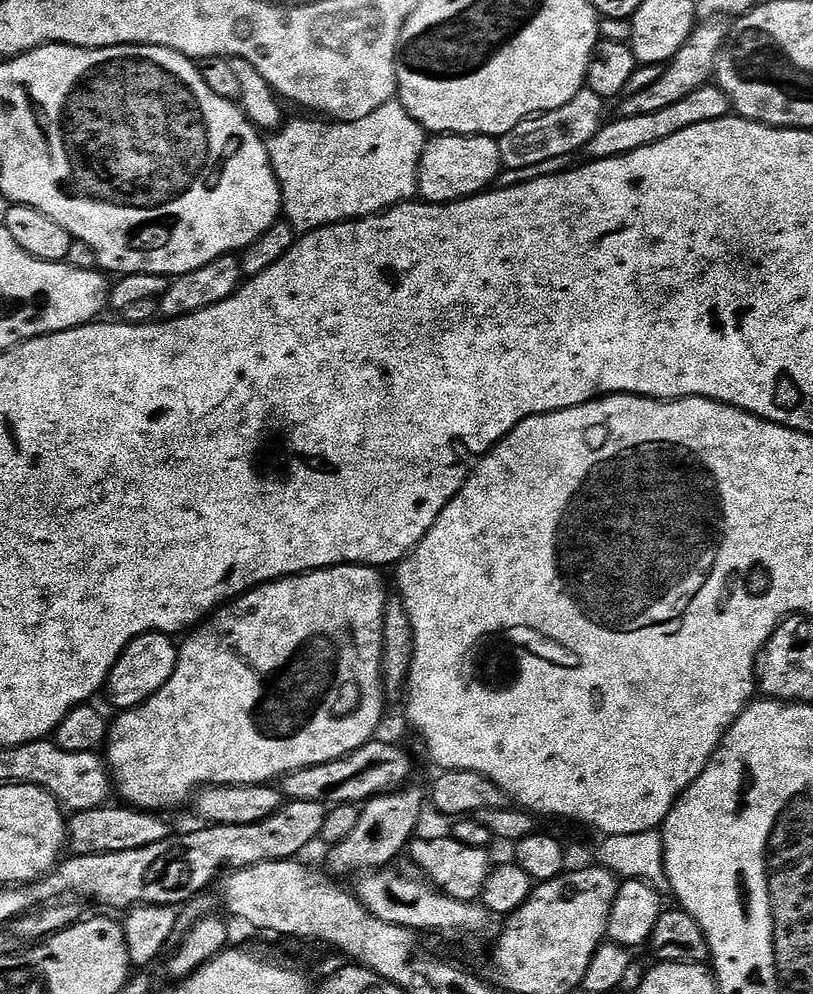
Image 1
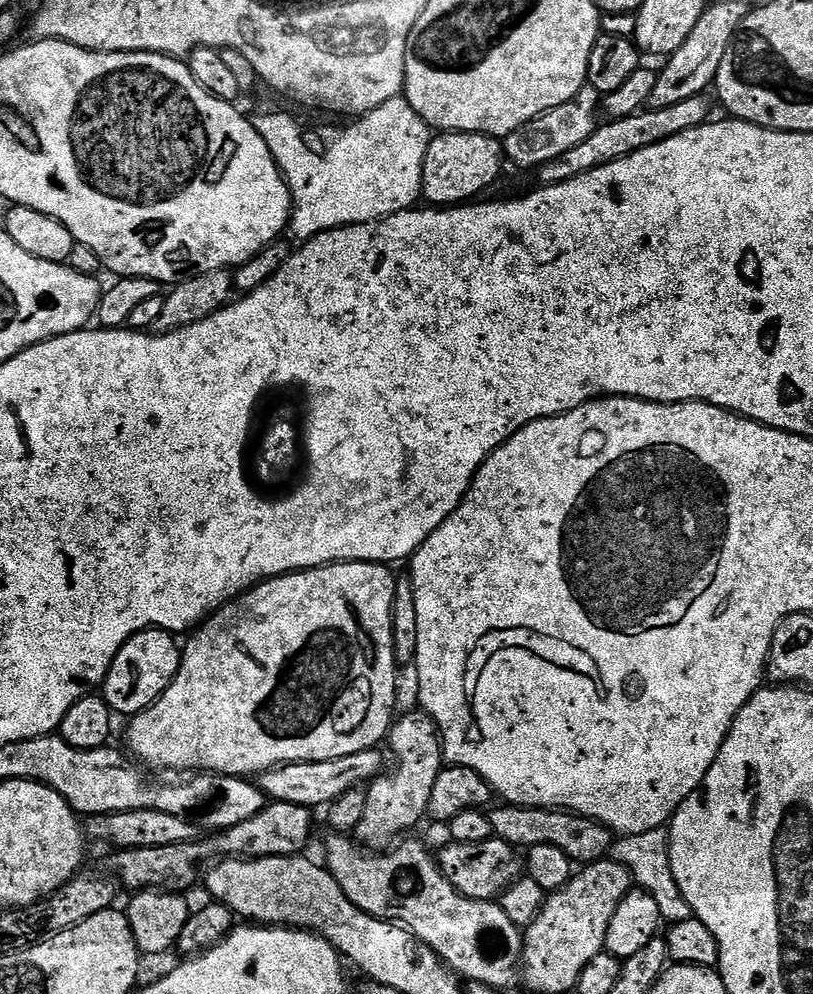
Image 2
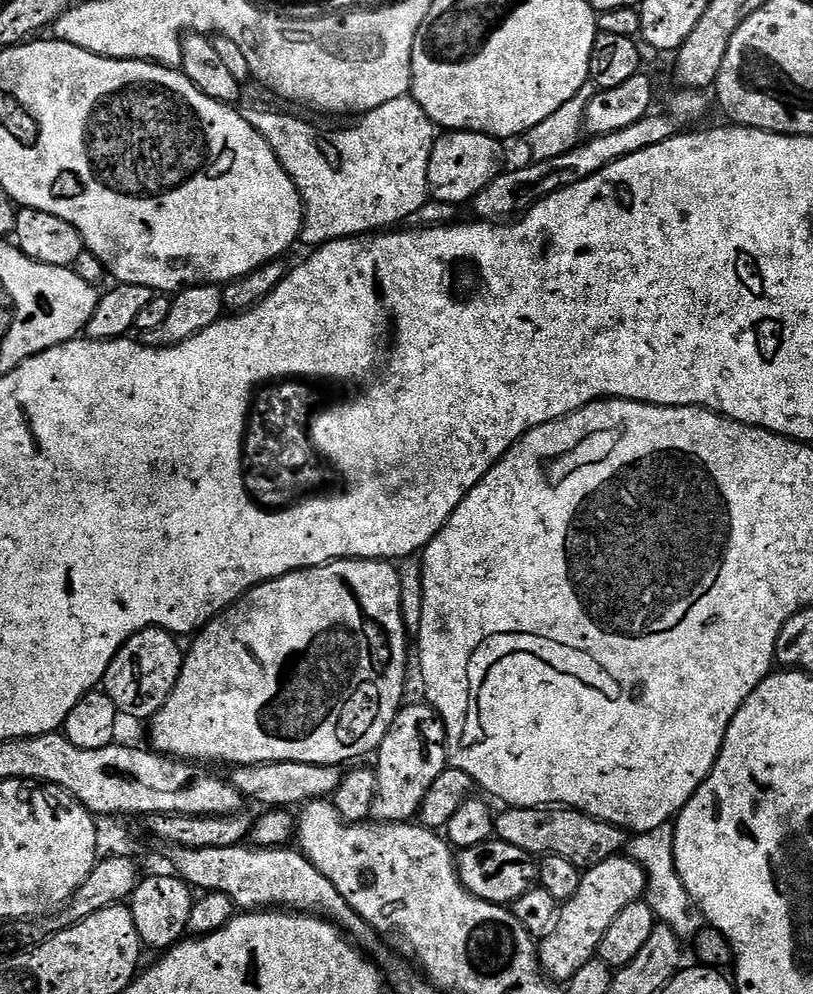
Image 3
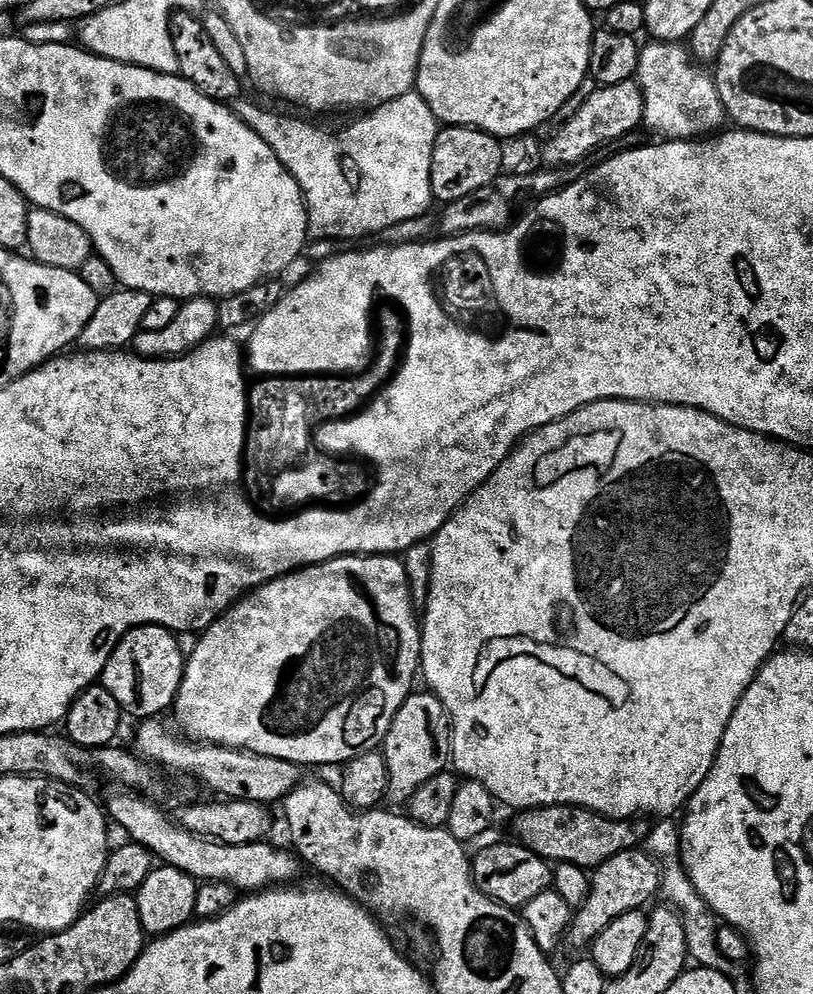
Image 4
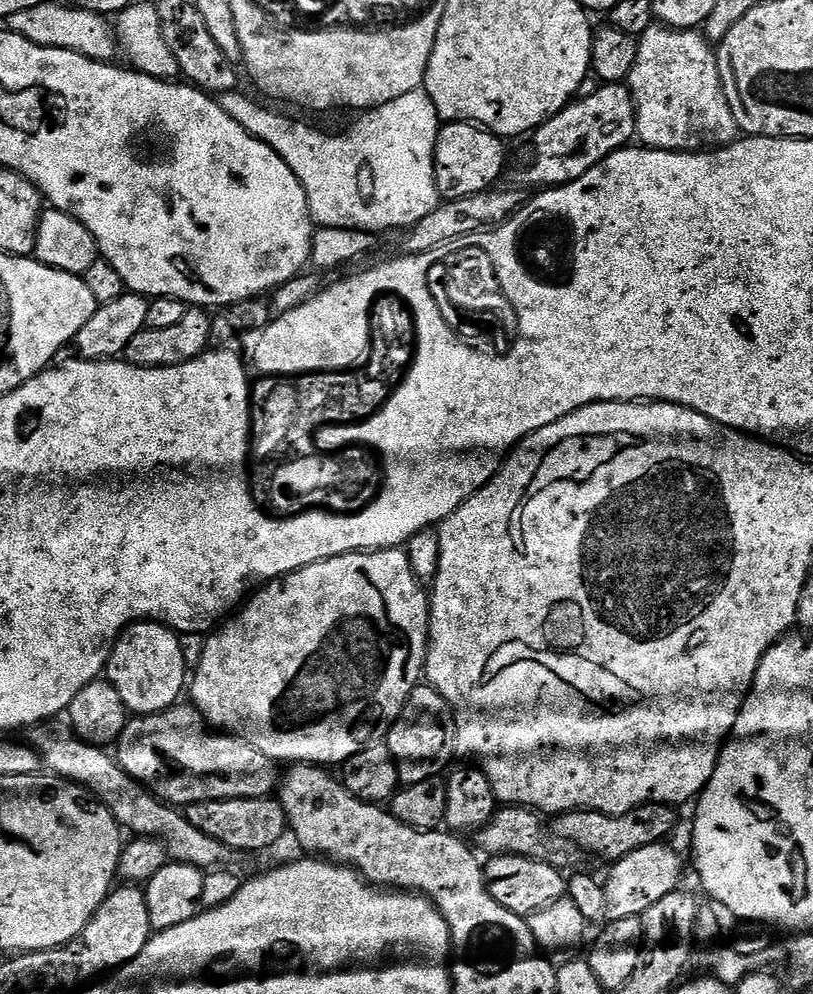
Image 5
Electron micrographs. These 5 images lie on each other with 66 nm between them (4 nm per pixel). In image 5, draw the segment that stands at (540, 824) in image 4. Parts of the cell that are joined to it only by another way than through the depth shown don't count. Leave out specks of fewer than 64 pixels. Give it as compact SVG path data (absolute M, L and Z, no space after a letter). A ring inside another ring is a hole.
M639 804L626 814L611 816L599 810L584 812L573 810L562 812L550 824L551 831L561 836L568 844L597 856L600 860L615 862L625 856L630 850L642 850L642 846L659 844L676 828L676 816L671 807L666 804ZM553 828L553 829L552 829Z

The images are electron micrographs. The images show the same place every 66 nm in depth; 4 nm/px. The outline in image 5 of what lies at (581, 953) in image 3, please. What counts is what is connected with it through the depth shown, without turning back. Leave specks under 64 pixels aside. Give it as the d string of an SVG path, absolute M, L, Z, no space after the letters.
M668 842L642 846L642 850L630 850L611 865L608 877L603 877L604 898L609 909L616 911L617 917L643 916L654 902L666 898L666 894L677 891L684 876L686 860L679 856Z

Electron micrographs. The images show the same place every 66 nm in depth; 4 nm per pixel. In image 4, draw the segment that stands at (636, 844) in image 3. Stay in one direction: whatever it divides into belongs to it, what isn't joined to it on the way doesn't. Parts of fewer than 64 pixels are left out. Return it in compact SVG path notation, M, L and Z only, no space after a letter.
M664 818L657 821L650 829L645 840L645 851L660 859L661 865L661 891L660 896L669 907L677 910L683 922L683 930L686 932L686 946L689 959L699 967L716 969L728 974L733 971L734 966L721 954L717 946L718 922L710 907L698 894L697 888L693 886L688 872L684 869L680 859L680 833L679 823L672 818Z

